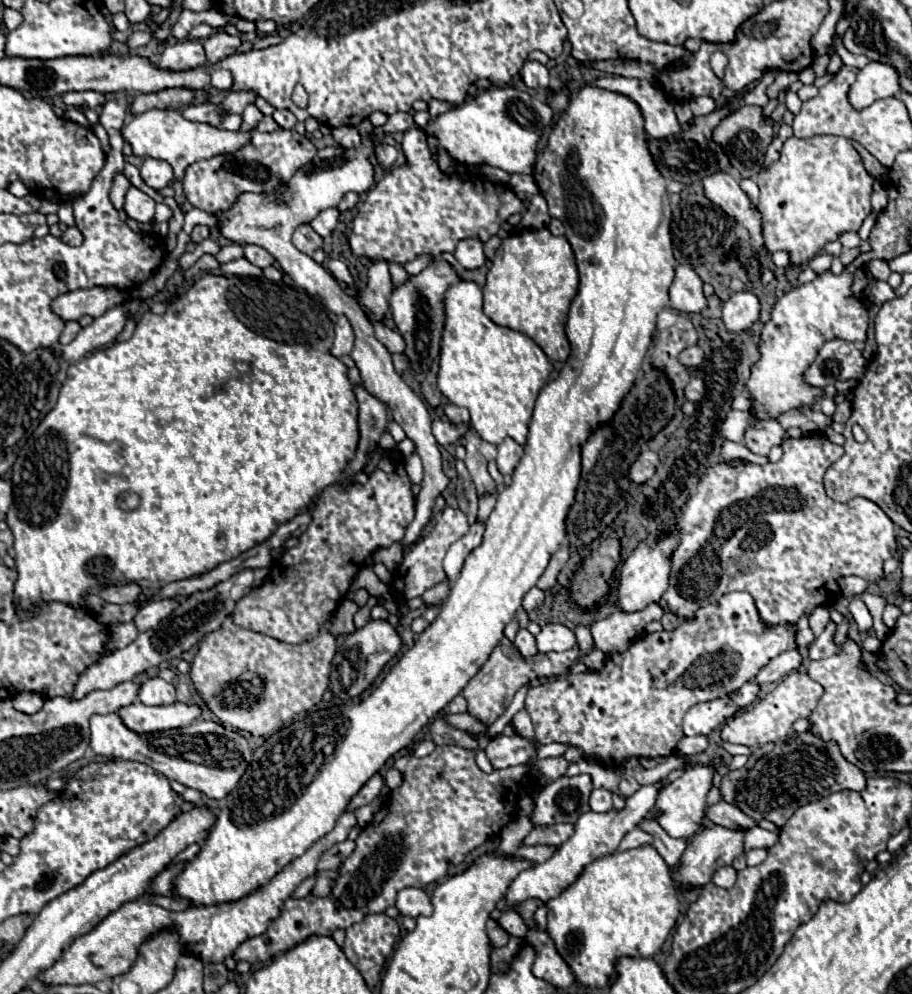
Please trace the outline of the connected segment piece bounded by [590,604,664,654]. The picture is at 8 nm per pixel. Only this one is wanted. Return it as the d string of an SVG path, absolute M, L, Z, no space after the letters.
M648 604L648 608L644 608L640 612L618 610L612 616L592 624L590 632L594 636L594 644L604 654L624 652L624 642L628 648L644 632L644 628L652 620L660 620L662 614L664 614L664 610L660 608L660 604Z

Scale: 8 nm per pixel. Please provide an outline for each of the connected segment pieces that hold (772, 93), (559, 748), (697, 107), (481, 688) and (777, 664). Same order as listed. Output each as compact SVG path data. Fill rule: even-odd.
M778 72L776 80L768 86L768 98L776 98L780 90L784 90L786 86L790 86L798 76L794 72Z
M544 744L538 748L538 758L550 758L550 756L562 756L570 746L568 744Z
M700 96L700 98L692 98L690 100L690 110L694 116L704 116L716 110L716 102L710 96Z
M502 638L498 646L494 648L494 652L490 654L490 658L486 660L486 664L462 690L462 696L468 700L468 712L474 714L484 724L494 724L504 714L504 710L512 702L514 692L522 684L528 684L533 679L542 678L542 676L558 676L566 672L576 660L576 656L578 656L578 646L570 648L568 652L546 652L546 654L536 654L532 658L523 658L508 638Z
M798 650L784 652L784 654L776 656L774 660L770 660L770 662L760 670L760 674L756 676L756 682L758 682L758 684L776 682L776 680L780 680L782 676L798 670L800 666L802 666L802 656L800 656Z

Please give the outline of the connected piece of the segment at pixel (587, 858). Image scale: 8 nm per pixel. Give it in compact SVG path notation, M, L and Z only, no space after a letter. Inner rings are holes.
M656 782L656 784L648 784L648 786L640 786L628 800L626 800L626 806L622 810L608 810L608 812L588 812L584 816L578 818L576 822L576 832L572 838L568 838L566 842L560 844L560 850L544 864L538 864L536 868L530 868L530 870L524 870L520 872L514 882L510 884L508 888L508 894L506 894L506 910L502 912L500 916L500 926L510 934L510 936L516 936L516 938L524 938L528 928L524 924L524 920L512 910L514 906L522 904L524 900L528 898L540 898L542 902L548 902L550 898L556 898L562 890L566 890L576 878L578 874L584 870L586 864L602 858L602 856L608 856L612 852L616 852L620 840L624 838L626 832L634 830L638 826L638 822L654 808L656 804L656 796L660 794L662 790L662 782Z

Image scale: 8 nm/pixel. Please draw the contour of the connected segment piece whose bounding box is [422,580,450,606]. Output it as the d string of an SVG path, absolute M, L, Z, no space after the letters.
M444 580L444 582L428 588L428 590L424 592L422 600L424 600L428 606L430 606L430 604L440 604L440 602L448 596L448 590L450 590L450 588L448 588L448 580Z

